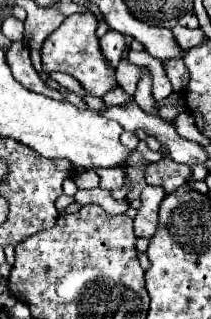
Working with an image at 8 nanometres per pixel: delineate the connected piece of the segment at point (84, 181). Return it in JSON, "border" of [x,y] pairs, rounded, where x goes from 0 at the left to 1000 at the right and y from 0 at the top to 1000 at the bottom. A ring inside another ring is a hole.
{"border":[[[412,533],[374,542],[351,567],[374,592],[436,592],[469,583],[474,558],[450,536]]]}

